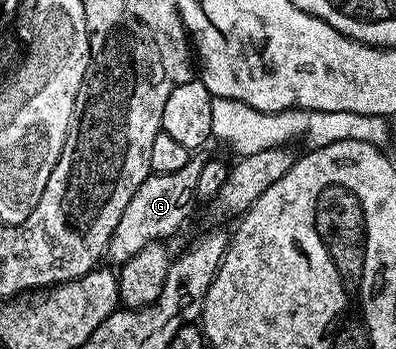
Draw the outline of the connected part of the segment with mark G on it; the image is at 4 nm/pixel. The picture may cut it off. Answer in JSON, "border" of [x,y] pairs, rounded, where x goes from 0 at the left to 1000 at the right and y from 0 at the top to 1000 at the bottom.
{"border":[[[505,444],[477,447],[470,479],[460,490],[429,490],[427,496],[384,496],[338,547],[338,570],[318,582],[318,605],[308,605],[308,628],[298,628],[298,650],[288,656],[288,673],[278,673],[273,699],[270,745],[285,762],[313,759],[359,708],[386,696],[414,696],[434,679],[475,633],[485,610],[485,582],[495,562],[492,539],[500,533],[500,501],[508,499],[518,453]]]}

